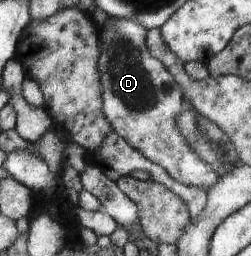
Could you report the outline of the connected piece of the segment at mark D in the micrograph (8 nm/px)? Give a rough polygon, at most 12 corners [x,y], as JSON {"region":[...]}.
{"region":[[106,18],[98,74],[112,131],[184,186],[222,178],[176,128],[182,88],[146,28]]}

